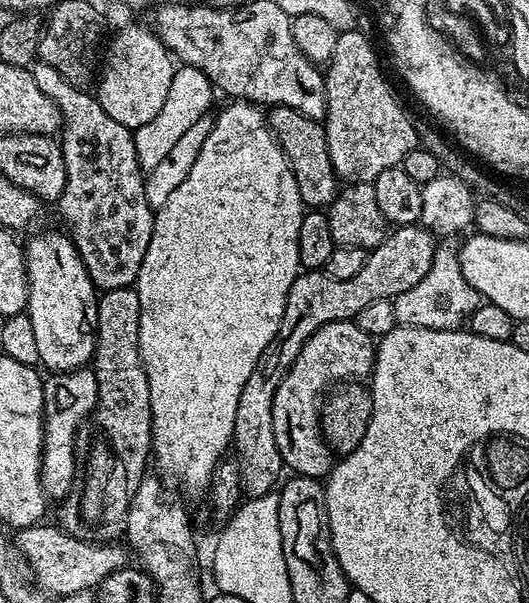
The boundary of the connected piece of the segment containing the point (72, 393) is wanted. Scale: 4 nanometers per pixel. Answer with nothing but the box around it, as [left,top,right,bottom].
[41,367,99,499]

